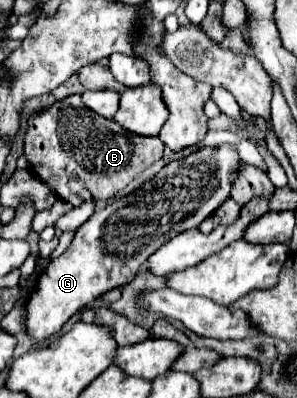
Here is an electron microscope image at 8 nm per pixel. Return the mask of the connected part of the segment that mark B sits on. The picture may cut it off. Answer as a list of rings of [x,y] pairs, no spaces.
[[[70,95],[46,111],[30,119],[30,127],[24,141],[24,157],[34,175],[54,187],[62,201],[74,207],[82,203],[80,197],[72,195],[66,181],[68,175],[76,173],[88,183],[88,191],[94,201],[108,201],[122,191],[136,175],[146,171],[162,159],[162,141],[158,137],[142,137],[124,131],[116,121],[104,119],[82,105],[80,95]]]

